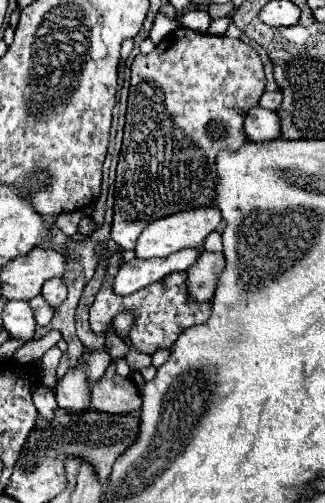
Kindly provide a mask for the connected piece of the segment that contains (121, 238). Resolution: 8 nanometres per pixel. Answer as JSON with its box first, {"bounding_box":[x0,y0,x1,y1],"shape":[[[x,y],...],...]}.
{"bounding_box":[111,27,265,249],"shape":[[[179,27],[149,55],[139,53],[133,59],[125,137],[115,183],[115,219],[111,229],[115,243],[123,249],[135,249],[137,237],[149,223],[173,213],[213,205],[215,157],[221,151],[235,151],[247,143],[243,119],[249,109],[257,107],[263,91],[265,73],[261,57],[249,43],[227,35],[215,37]]]}

